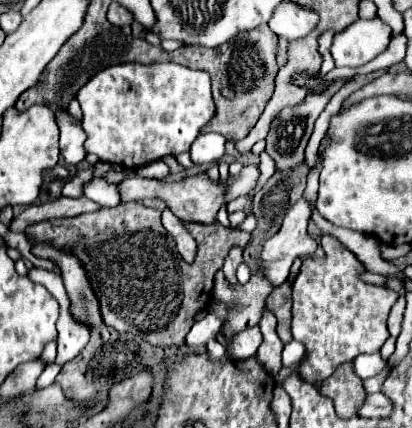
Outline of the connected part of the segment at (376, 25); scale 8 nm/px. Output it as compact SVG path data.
M378 16L370 20L358 18L342 30L330 48L336 66L362 66L382 54L392 38L392 28Z

